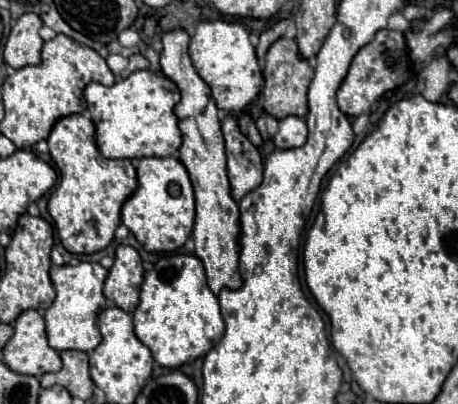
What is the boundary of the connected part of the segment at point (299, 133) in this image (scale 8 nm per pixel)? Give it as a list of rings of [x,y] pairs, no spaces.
[[[286,116],[284,120],[280,120],[280,130],[274,136],[274,144],[278,148],[298,148],[304,146],[306,138],[308,138],[308,130],[304,118]]]

